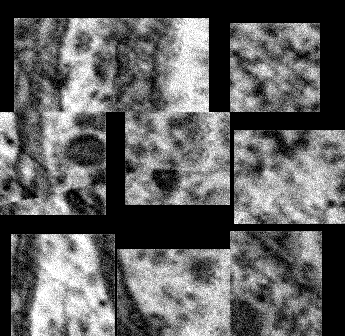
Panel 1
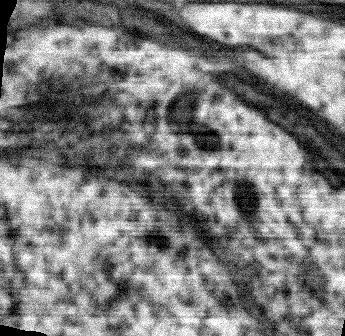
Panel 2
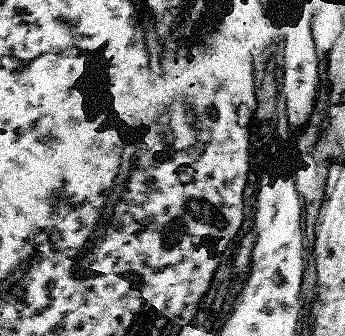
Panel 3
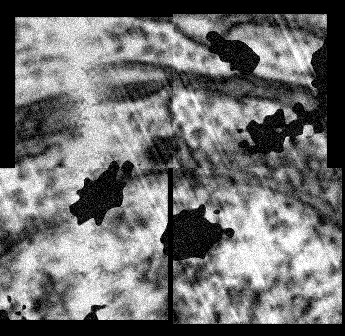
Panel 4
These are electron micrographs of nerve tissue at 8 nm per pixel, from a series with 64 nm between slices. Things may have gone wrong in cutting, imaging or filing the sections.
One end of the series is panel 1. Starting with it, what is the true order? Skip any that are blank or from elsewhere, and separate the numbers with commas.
1, 2, 3, 4

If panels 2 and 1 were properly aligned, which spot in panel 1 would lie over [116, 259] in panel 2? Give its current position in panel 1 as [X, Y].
[257, 136]

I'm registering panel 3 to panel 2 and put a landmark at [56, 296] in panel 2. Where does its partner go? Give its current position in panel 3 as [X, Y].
[7, 105]

